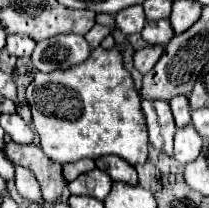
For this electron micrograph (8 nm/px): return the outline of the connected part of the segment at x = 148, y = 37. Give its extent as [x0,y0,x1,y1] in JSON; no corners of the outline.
[143,20,173,44]

